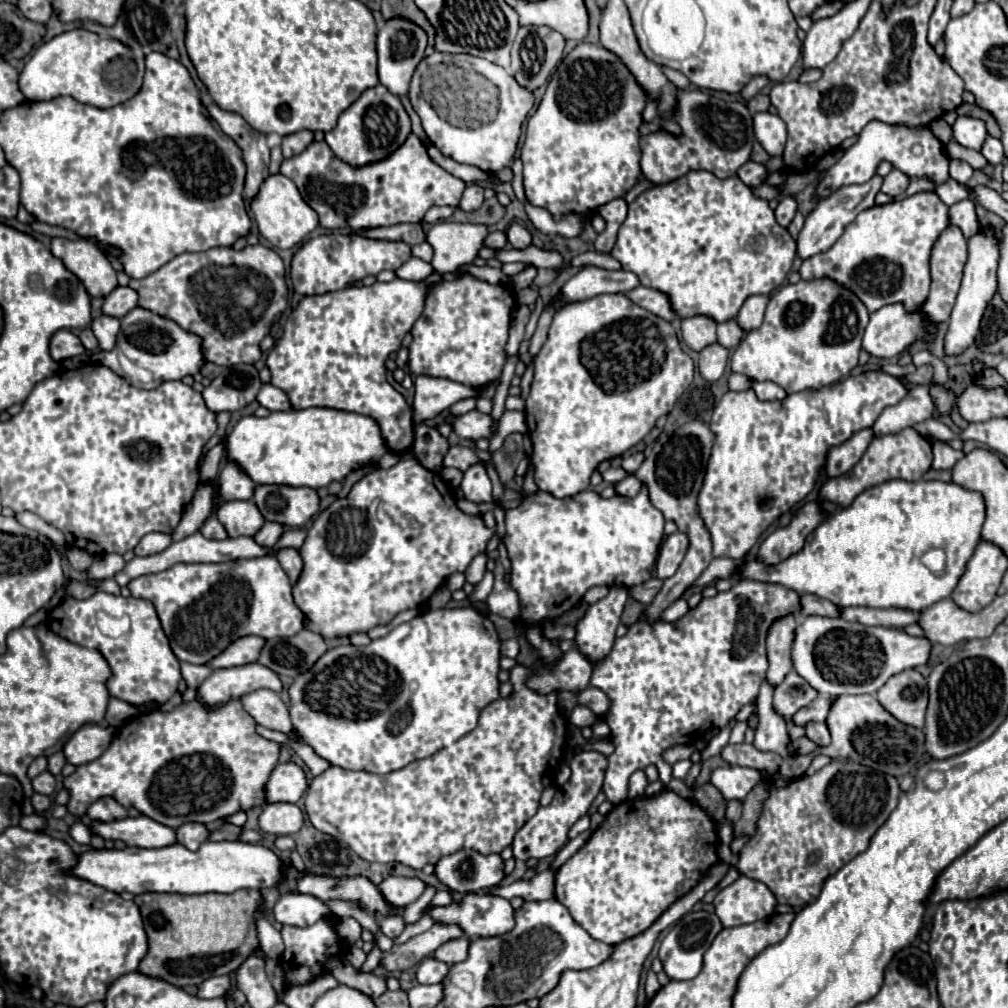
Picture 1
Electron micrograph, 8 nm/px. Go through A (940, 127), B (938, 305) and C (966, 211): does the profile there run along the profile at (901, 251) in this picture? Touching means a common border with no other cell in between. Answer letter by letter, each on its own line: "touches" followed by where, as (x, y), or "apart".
A: apart
B: touches (930, 265)
C: touches (948, 216)

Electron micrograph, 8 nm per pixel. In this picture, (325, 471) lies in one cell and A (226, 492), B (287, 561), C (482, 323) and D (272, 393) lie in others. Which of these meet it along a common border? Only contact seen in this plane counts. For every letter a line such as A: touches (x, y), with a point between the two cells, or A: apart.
A: touches (243, 471)
B: apart
C: apart
D: touches (280, 410)

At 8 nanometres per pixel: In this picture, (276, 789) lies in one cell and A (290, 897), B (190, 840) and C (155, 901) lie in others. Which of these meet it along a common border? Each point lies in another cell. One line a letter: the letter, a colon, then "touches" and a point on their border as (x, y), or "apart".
A: apart
B: apart
C: apart

